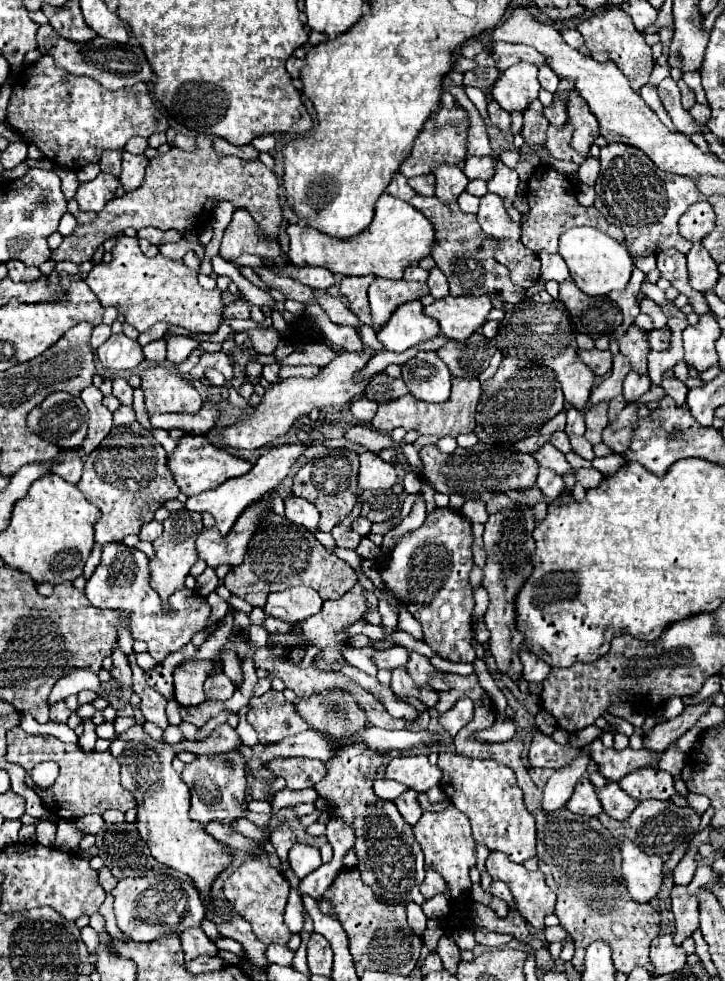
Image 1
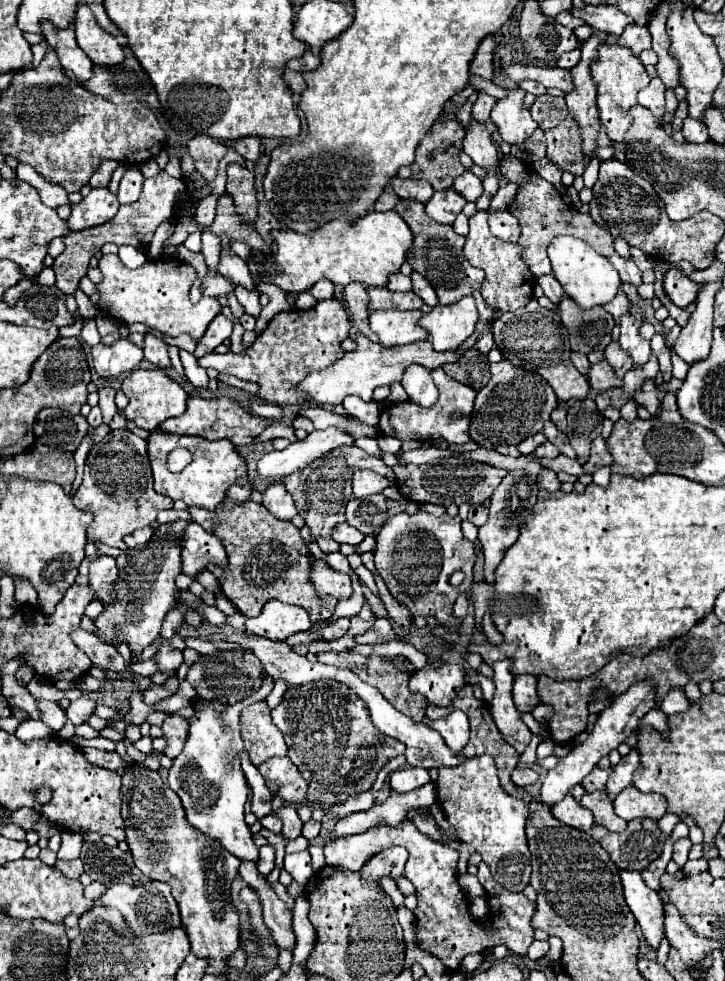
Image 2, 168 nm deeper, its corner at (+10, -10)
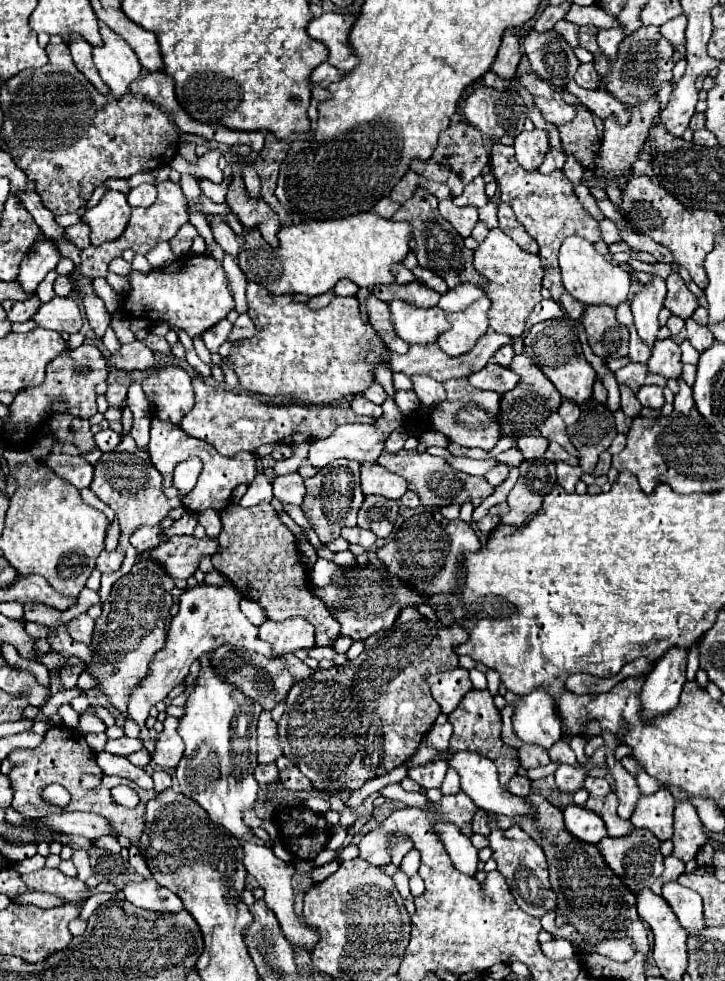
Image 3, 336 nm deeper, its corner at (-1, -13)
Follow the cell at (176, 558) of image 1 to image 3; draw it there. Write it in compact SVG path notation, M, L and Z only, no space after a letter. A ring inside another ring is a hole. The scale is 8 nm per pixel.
M152 558L138 560L128 574L124 574L112 586L108 602L102 604L102 616L96 620L92 652L94 662L88 670L96 676L102 692L110 698L110 704L120 712L126 710L126 702L140 680L148 676L150 662L166 642L166 622L170 618L174 578Z

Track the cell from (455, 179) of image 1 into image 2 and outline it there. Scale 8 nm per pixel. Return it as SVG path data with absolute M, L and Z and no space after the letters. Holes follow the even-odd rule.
M451 189L435 191L433 197L425 203L425 211L427 211L427 215L431 219L435 219L435 221L439 221L443 225L453 225L455 217L461 213L465 203L467 201L459 193L451 191Z

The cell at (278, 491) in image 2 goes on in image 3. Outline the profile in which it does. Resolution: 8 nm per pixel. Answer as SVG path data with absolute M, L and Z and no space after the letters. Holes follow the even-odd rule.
M292 472L286 476L276 476L272 486L274 486L274 498L278 498L282 504L300 506L306 496L306 488L304 488L302 476L298 472Z

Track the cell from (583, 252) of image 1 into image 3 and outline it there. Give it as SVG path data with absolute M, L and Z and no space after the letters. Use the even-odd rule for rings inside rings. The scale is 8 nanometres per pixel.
M570 236L562 242L560 246L560 270L562 270L562 282L564 288L582 304L606 304L616 308L618 304L622 304L628 298L628 290L630 290L630 274L608 262L602 254L598 254L594 250L592 242L586 242L578 236Z

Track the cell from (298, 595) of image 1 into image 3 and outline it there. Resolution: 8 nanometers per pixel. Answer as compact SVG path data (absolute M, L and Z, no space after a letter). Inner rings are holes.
M288 618L282 622L264 620L260 626L260 638L272 644L274 654L296 652L300 648L312 648L314 626L306 618Z

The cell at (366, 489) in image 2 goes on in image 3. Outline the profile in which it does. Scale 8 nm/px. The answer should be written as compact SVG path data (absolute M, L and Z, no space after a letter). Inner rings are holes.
M362 464L362 492L378 494L392 500L398 500L408 490L408 484L402 476L388 472L380 464Z

